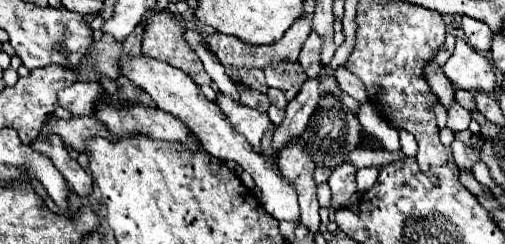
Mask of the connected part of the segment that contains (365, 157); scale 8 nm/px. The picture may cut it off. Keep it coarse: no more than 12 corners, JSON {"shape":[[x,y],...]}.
{"shape":[[353,149],[345,163],[377,167],[403,159],[401,151],[369,151]]}

